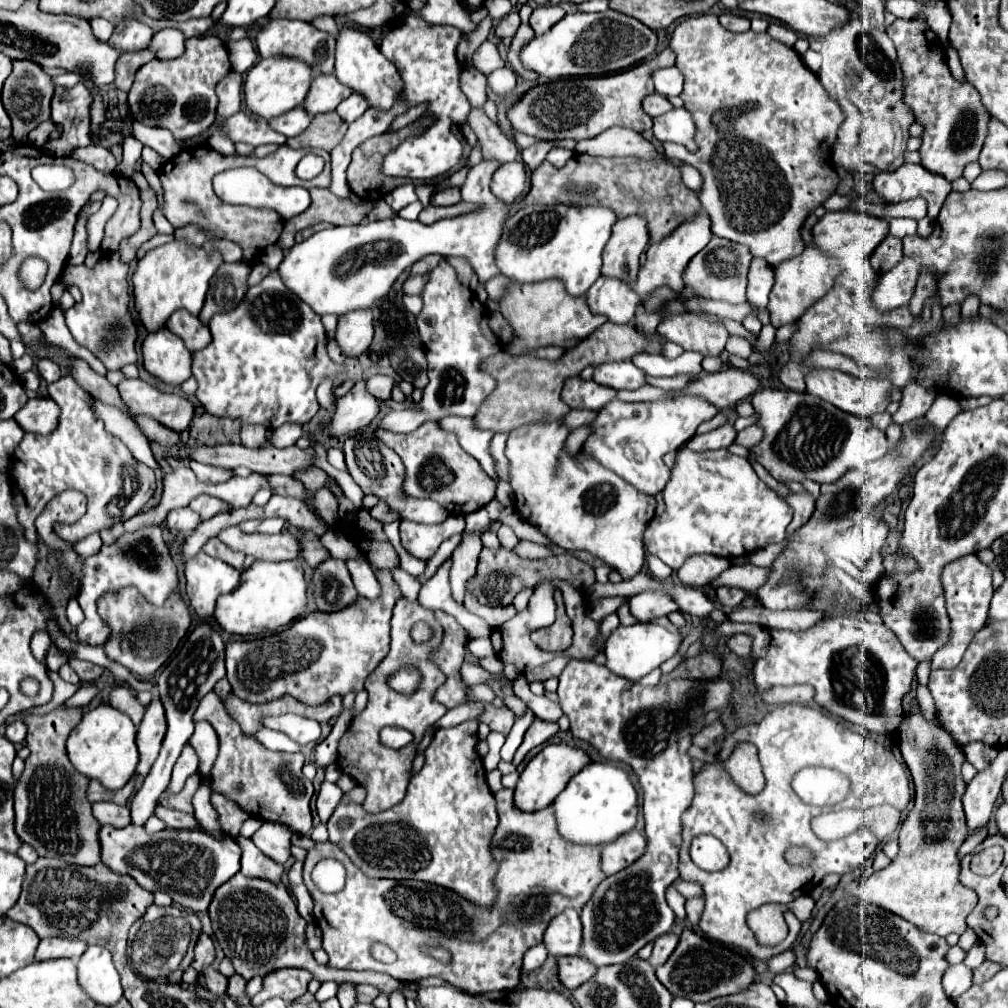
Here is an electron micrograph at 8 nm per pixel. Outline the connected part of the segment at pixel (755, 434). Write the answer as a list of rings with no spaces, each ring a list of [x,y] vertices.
[[[753,424],[741,431],[738,431],[735,444],[745,445],[745,447],[755,447],[763,437],[763,429]]]

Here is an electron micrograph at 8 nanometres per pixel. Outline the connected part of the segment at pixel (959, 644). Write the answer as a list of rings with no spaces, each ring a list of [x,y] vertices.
[[[965,555],[959,557],[951,563],[947,563],[941,571],[941,583],[943,583],[943,593],[945,593],[945,605],[947,605],[947,615],[951,621],[951,633],[947,645],[943,645],[931,661],[933,667],[957,667],[961,661],[967,645],[971,643],[973,635],[987,623],[989,615],[989,603],[993,597],[993,585],[991,585],[993,569],[985,563],[979,561],[977,555]]]

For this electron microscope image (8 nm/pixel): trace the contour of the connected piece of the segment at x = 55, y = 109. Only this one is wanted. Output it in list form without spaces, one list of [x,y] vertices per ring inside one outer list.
[[[77,83],[73,89],[55,89],[51,101],[51,121],[61,129],[61,155],[75,147],[89,145],[89,103],[91,95],[83,83]]]

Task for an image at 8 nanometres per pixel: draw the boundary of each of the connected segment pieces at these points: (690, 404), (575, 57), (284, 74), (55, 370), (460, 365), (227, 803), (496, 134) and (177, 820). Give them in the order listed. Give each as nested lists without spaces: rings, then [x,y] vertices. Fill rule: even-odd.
[[[679,395],[677,399],[649,403],[625,403],[615,399],[597,411],[583,451],[645,495],[657,495],[663,491],[671,473],[663,455],[683,447],[695,435],[695,429],[717,413],[719,409],[713,403],[697,395]]]
[[[617,11],[603,13],[567,13],[557,27],[551,27],[545,35],[531,39],[521,49],[521,61],[527,69],[553,81],[573,75],[607,75],[627,69],[657,49],[657,33],[629,15]]]
[[[261,59],[257,65],[251,67],[251,71],[245,77],[243,83],[243,105],[245,111],[251,115],[257,115],[265,121],[279,117],[287,111],[291,111],[293,107],[299,107],[309,91],[311,85],[311,71],[309,67],[305,67],[305,63],[297,61],[297,59]]]
[[[37,361],[37,371],[39,371],[39,375],[47,381],[47,383],[53,383],[53,381],[57,381],[59,377],[61,377],[61,369],[55,365],[55,363],[51,363],[51,361]]]
[[[441,259],[441,263],[429,273],[429,281],[421,291],[423,311],[417,317],[417,331],[425,347],[429,383],[423,391],[423,399],[403,411],[387,411],[381,419],[383,429],[397,433],[411,433],[427,421],[439,421],[447,415],[473,417],[483,399],[493,391],[495,381],[479,369],[479,363],[501,351],[499,339],[489,329],[489,311],[477,299],[477,295],[463,287],[455,269]]]
[[[217,791],[211,793],[211,805],[217,811],[217,821],[221,825],[221,831],[235,839],[239,835],[241,825],[249,819],[249,813],[241,811],[237,807],[237,803],[233,799],[229,799],[229,795],[223,795]]]
[[[471,107],[469,115],[467,115],[467,123],[475,131],[475,135],[481,143],[483,155],[493,155],[501,163],[509,163],[519,157],[517,145],[501,133],[499,125],[495,121],[491,121],[483,109]]]
[[[161,805],[155,807],[153,815],[159,817],[161,821],[165,821],[167,829],[195,829],[195,825],[197,825],[193,815],[187,815],[187,813],[181,813],[181,811],[173,811],[173,809],[165,809]]]

